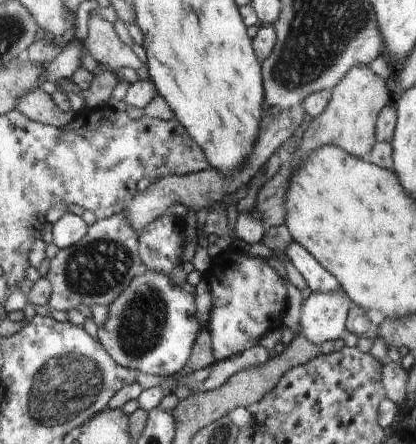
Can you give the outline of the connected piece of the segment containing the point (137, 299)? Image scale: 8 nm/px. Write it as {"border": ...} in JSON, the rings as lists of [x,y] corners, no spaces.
{"border":[[[147,269],[142,276],[131,281],[118,299],[108,306],[109,319],[105,321],[103,327],[98,327],[99,341],[102,341],[110,357],[125,368],[151,375],[171,376],[185,367],[195,337],[199,333],[195,294],[196,287],[187,281],[177,284],[171,281],[169,274],[153,273]]]}

